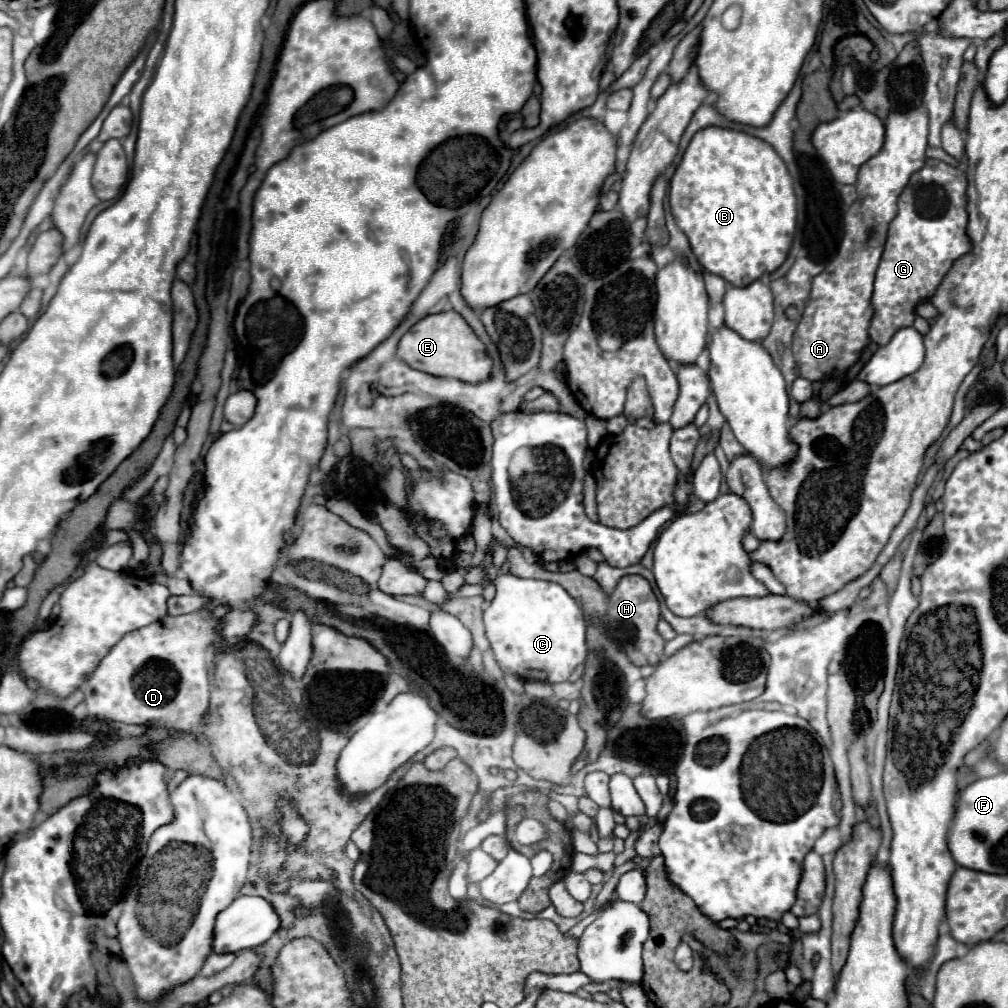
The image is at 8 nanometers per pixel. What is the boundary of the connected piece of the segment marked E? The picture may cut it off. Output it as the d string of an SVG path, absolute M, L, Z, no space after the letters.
M456 311L426 315L400 339L396 355L412 369L432 373L438 377L454 377L468 383L488 379L492 361L484 351L484 343L472 333L466 321Z

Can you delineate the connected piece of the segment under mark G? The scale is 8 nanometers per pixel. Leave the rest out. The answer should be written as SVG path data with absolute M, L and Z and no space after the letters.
M928 159L926 165L910 177L910 183L898 199L898 215L890 223L886 249L874 281L874 317L870 323L870 339L886 345L892 335L912 325L916 305L930 299L952 263L972 251L972 241L966 235L966 173L938 159Z

